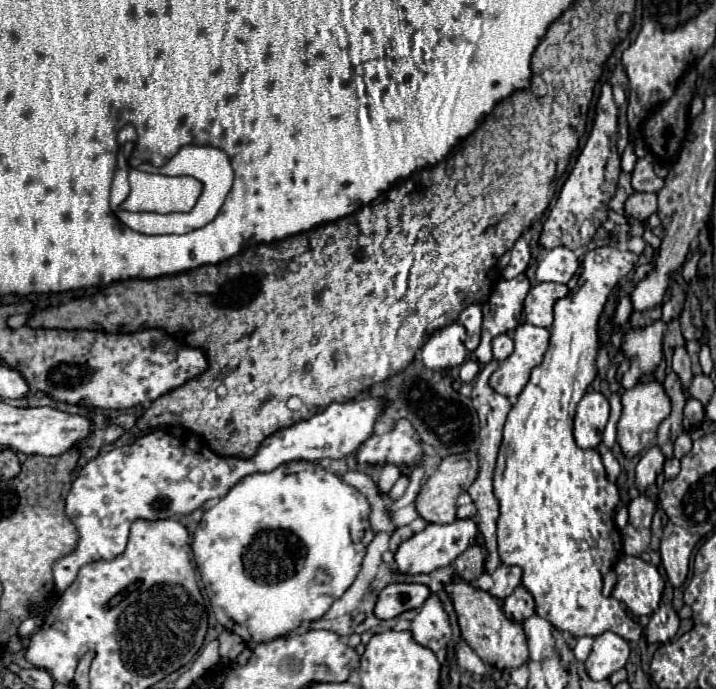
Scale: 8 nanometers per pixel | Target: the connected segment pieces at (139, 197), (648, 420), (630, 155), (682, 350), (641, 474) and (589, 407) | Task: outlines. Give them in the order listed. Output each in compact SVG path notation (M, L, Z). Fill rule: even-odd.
M136 168L129 169L129 185L130 194L120 208L130 212L160 212L160 214L188 212L194 206L198 194L202 190L202 184L198 180L192 180L190 176L170 177L143 172ZM176 184L178 184L178 188L174 188Z
M640 382L622 394L622 416L618 420L618 444L626 458L640 454L656 438L658 424L670 416L670 400L658 382Z
M628 144L628 148L624 150L622 154L622 172L630 174L634 170L634 164L636 164L636 156L634 156L634 148L632 144Z
M678 346L678 348L674 350L672 370L680 376L682 386L684 386L684 390L686 390L686 388L688 388L688 382L690 382L690 378L692 378L692 364L690 364L690 356L688 356L686 346Z
M654 444L642 454L636 466L636 486L640 488L640 492L644 492L652 482L656 482L662 468L664 468L664 454L658 448L658 444Z
M586 392L574 416L574 438L580 448L596 448L608 422L610 404L600 392Z

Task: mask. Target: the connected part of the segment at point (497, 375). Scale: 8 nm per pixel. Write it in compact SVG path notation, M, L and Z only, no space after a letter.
M520 324L514 332L514 352L490 376L490 386L506 396L516 398L528 384L532 368L536 368L548 350L550 332L532 324Z

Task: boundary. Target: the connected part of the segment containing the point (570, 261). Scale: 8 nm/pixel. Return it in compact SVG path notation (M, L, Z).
M558 246L544 254L542 262L538 264L536 278L538 282L558 282L566 284L578 270L578 258L570 248Z

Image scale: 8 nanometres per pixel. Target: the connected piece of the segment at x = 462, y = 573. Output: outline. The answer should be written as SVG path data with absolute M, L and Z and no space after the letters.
M474 544L454 560L452 570L464 580L474 580L486 572L484 562L486 562L486 548L480 544Z

